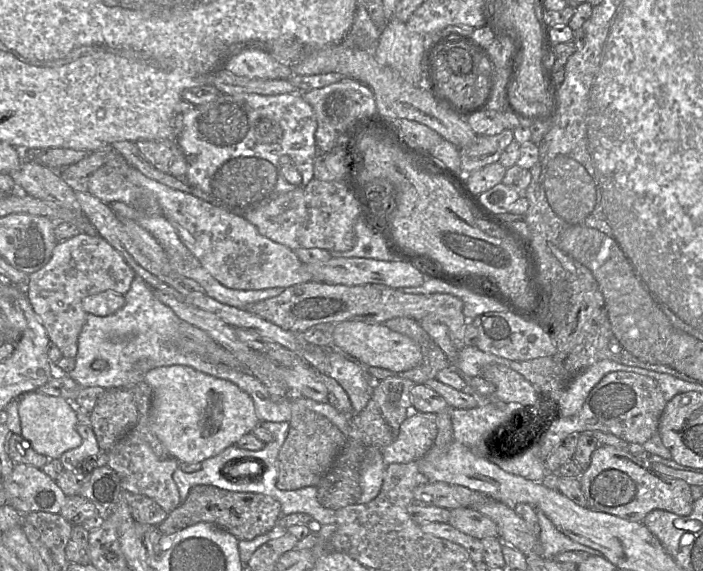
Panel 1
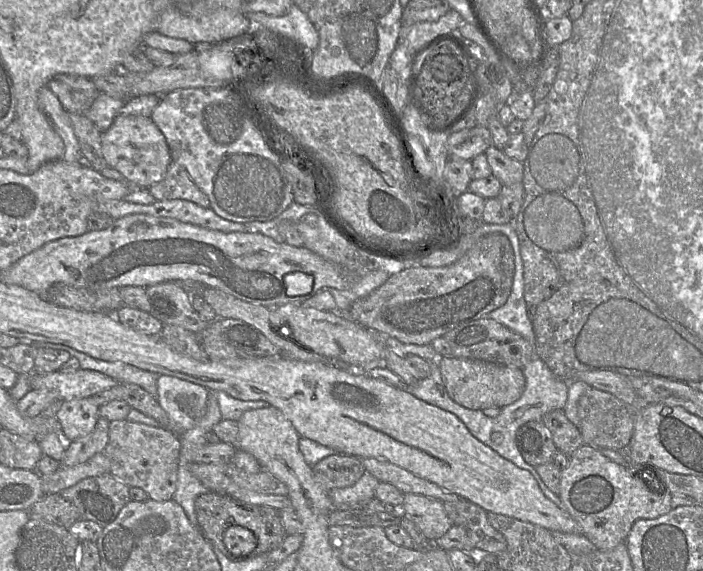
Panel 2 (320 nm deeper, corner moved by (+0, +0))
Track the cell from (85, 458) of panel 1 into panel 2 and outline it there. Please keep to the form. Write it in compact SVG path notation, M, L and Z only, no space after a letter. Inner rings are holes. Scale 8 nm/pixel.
M88 398L64 400L56 413L66 441L74 441L91 433L99 418L99 407Z

